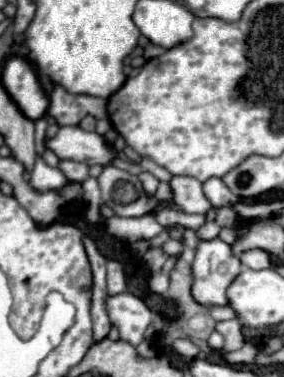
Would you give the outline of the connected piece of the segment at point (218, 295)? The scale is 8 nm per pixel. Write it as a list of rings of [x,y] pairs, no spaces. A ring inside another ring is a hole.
[[[219,237],[199,241],[193,261],[193,297],[201,305],[227,305],[227,287],[239,275],[241,261]]]

